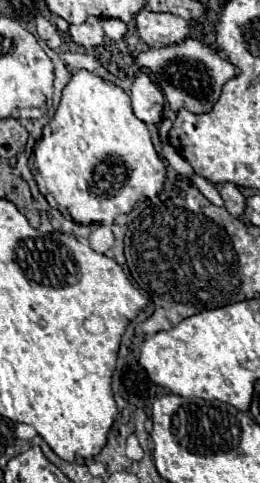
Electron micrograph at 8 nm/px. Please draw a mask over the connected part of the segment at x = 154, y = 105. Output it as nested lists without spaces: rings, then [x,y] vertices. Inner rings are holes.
[[[146,73],[136,75],[132,89],[130,89],[130,99],[132,99],[134,113],[140,121],[154,123],[154,125],[160,123],[162,111],[164,111],[164,105],[166,105],[164,95]]]

